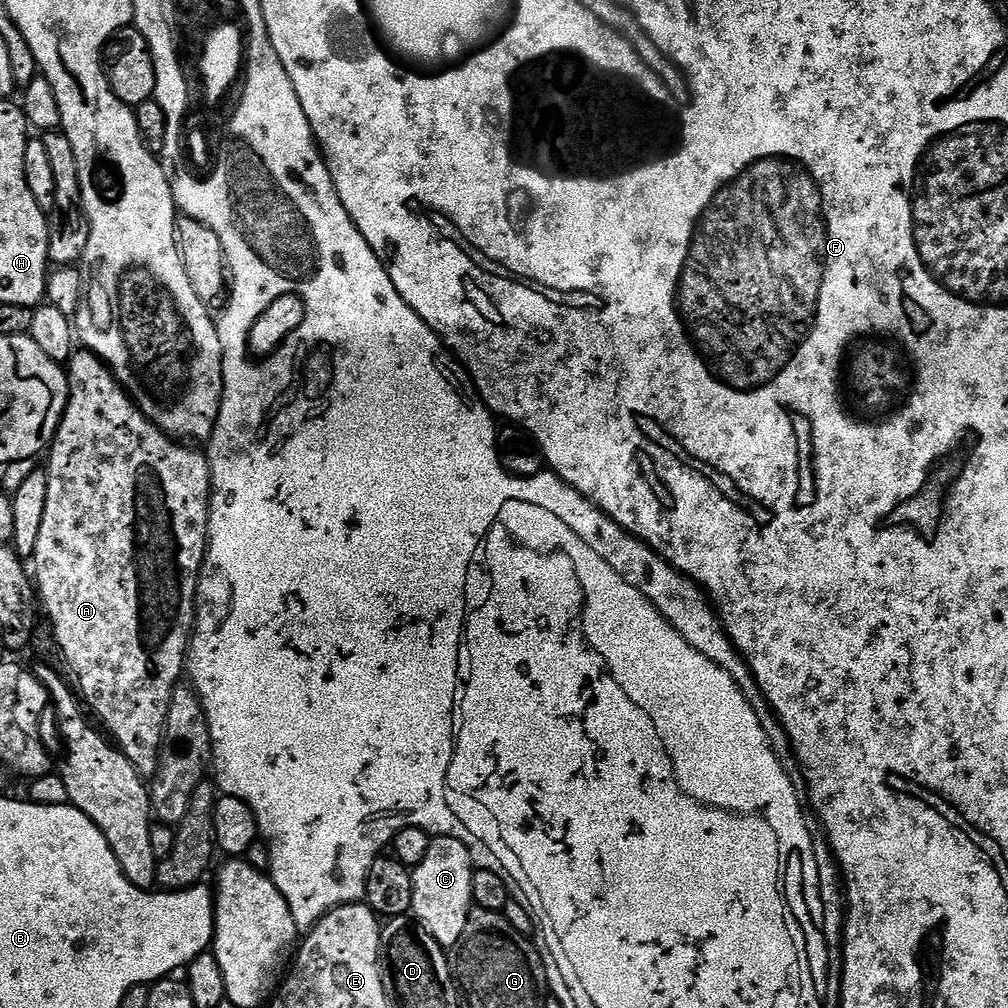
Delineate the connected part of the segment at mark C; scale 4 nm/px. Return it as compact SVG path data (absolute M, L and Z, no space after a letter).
M437 836L430 842L430 850L418 867L411 869L414 882L414 902L411 915L417 924L446 950L455 948L458 938L462 938L462 929L466 918L474 907L472 903L472 873L474 865L472 855L453 836Z

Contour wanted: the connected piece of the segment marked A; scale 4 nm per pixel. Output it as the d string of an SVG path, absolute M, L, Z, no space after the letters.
M77 350L72 353L72 359L66 365L68 374L68 404L64 407L64 417L60 419L60 429L56 432L56 439L50 445L50 451L47 453L48 465L46 471L48 473L48 489L46 490L46 515L42 517L42 531L38 533L38 546L31 556L31 563L36 563L36 572L34 568L34 584L38 589L38 600L48 611L46 616L47 623L51 624L54 634L58 638L58 646L62 646L62 654L65 662L68 663L71 675L76 675L76 680L80 683L78 692L81 697L100 715L102 723L108 727L107 735L114 741L115 747L119 748L124 753L126 759L134 765L136 771L141 777L150 778L155 774L156 768L160 765L160 744L164 741L164 723L166 722L166 714L168 713L168 703L172 697L172 691L176 689L177 684L181 683L182 677L186 672L186 661L188 659L188 646L192 642L192 629L196 627L196 587L200 581L200 571L204 565L204 556L208 552L208 507L212 504L212 475L210 474L210 466L208 465L208 457L203 451L200 452L199 447L189 446L187 443L181 442L171 436L167 436L154 421L148 419L140 407L137 406L135 400L124 391L124 387L116 381L116 375L113 374L111 368L104 361L98 359L93 352L87 350Z

